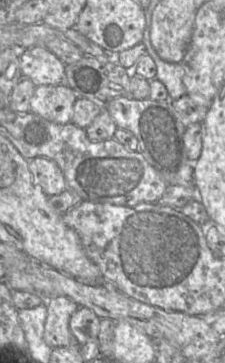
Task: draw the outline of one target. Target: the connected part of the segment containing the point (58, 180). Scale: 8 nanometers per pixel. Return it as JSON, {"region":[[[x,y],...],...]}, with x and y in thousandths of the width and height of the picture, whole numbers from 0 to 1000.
{"region":[[[156,433],[124,444],[151,507],[213,543],[298,523],[284,479],[236,441],[204,433]]]}

